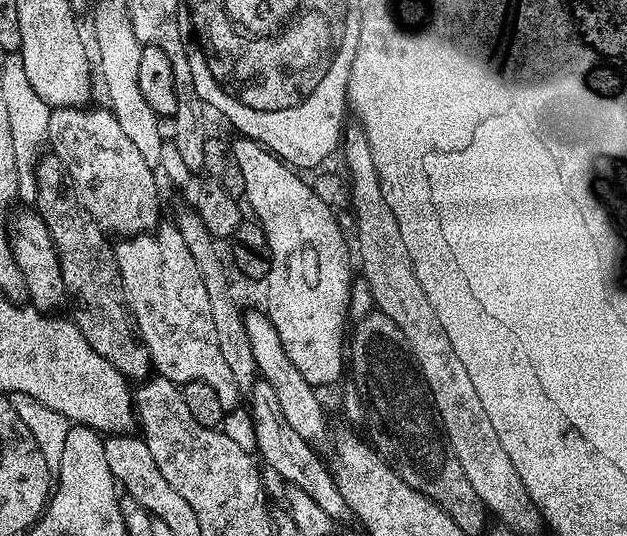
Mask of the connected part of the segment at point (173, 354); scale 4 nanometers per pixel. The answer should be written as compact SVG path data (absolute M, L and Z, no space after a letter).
M159 223L153 232L119 239L114 253L130 313L157 375L163 380L177 381L178 360L182 360L185 379L208 382L220 398L223 413L230 414L240 399L236 378L232 378L232 369L220 355L208 290L204 290L204 278L200 278L196 258L192 258L180 230L173 223Z

